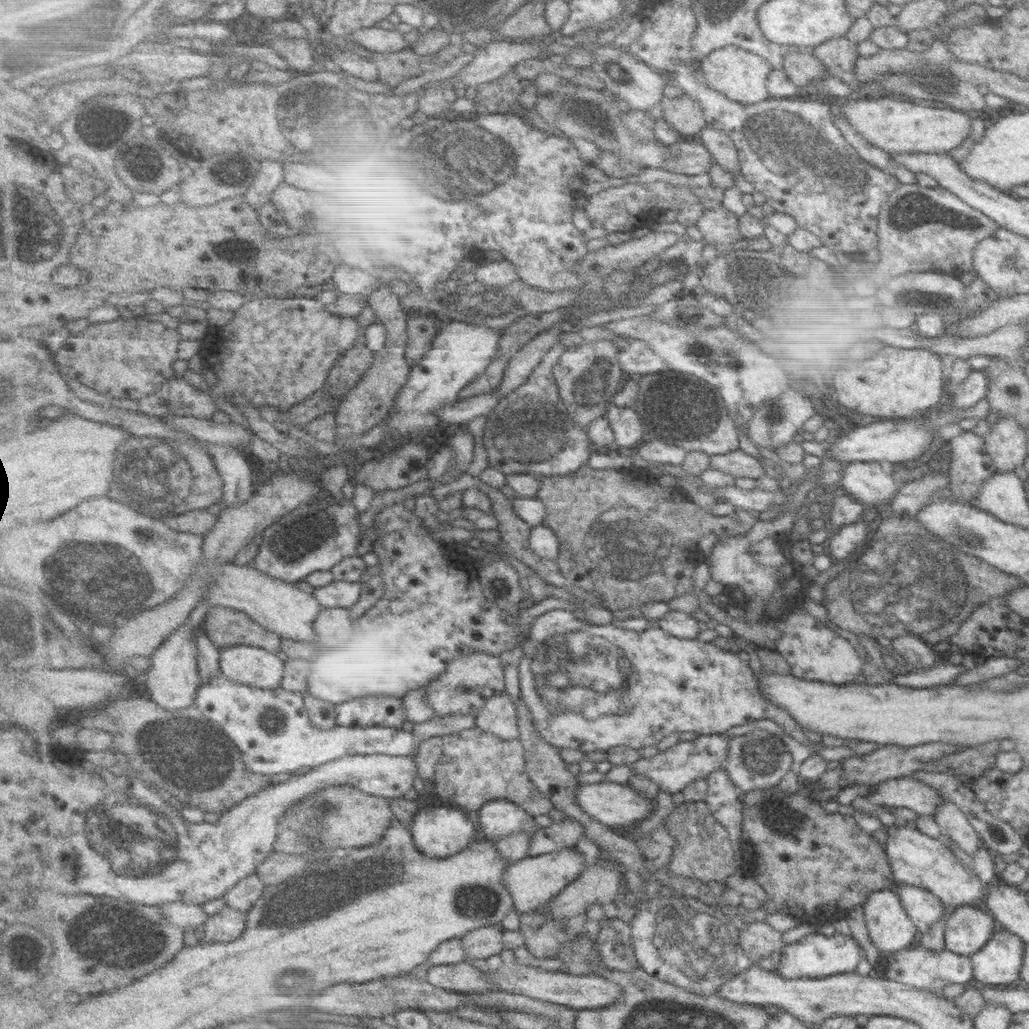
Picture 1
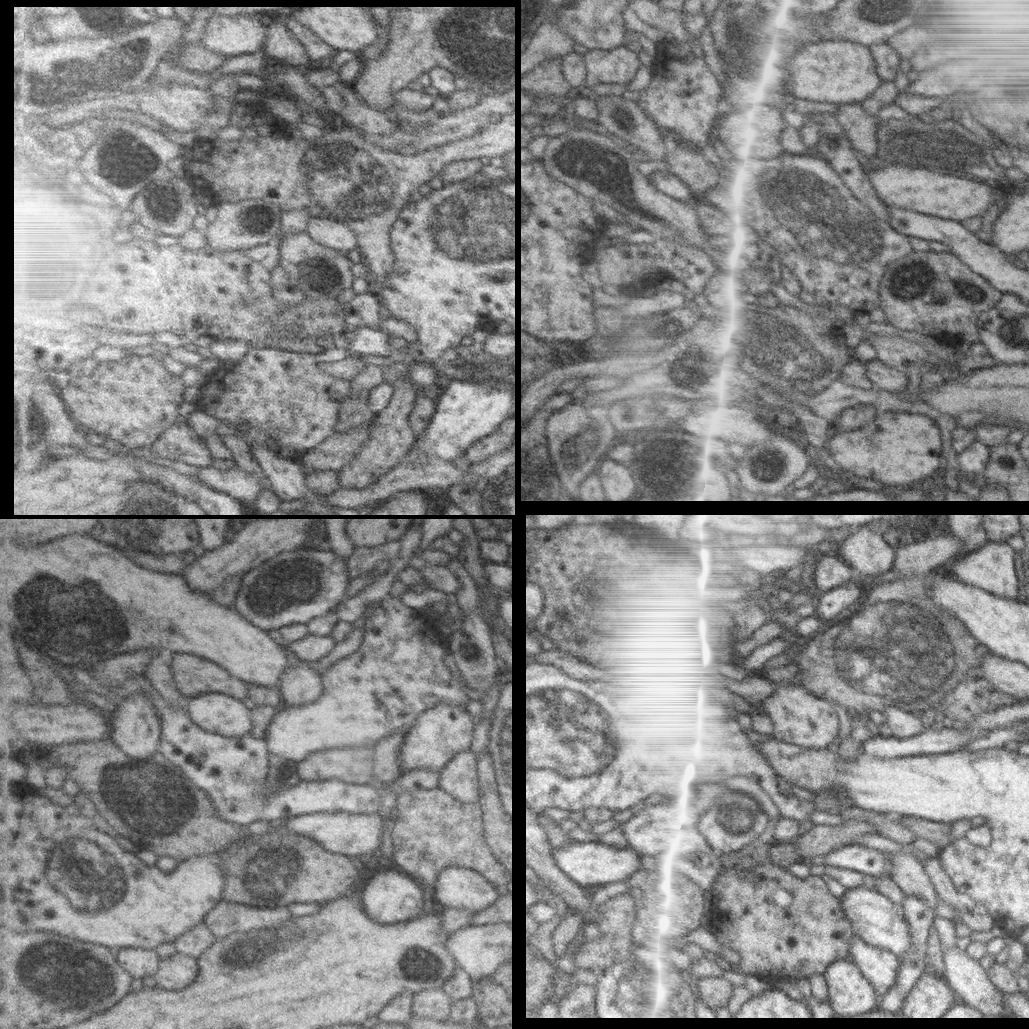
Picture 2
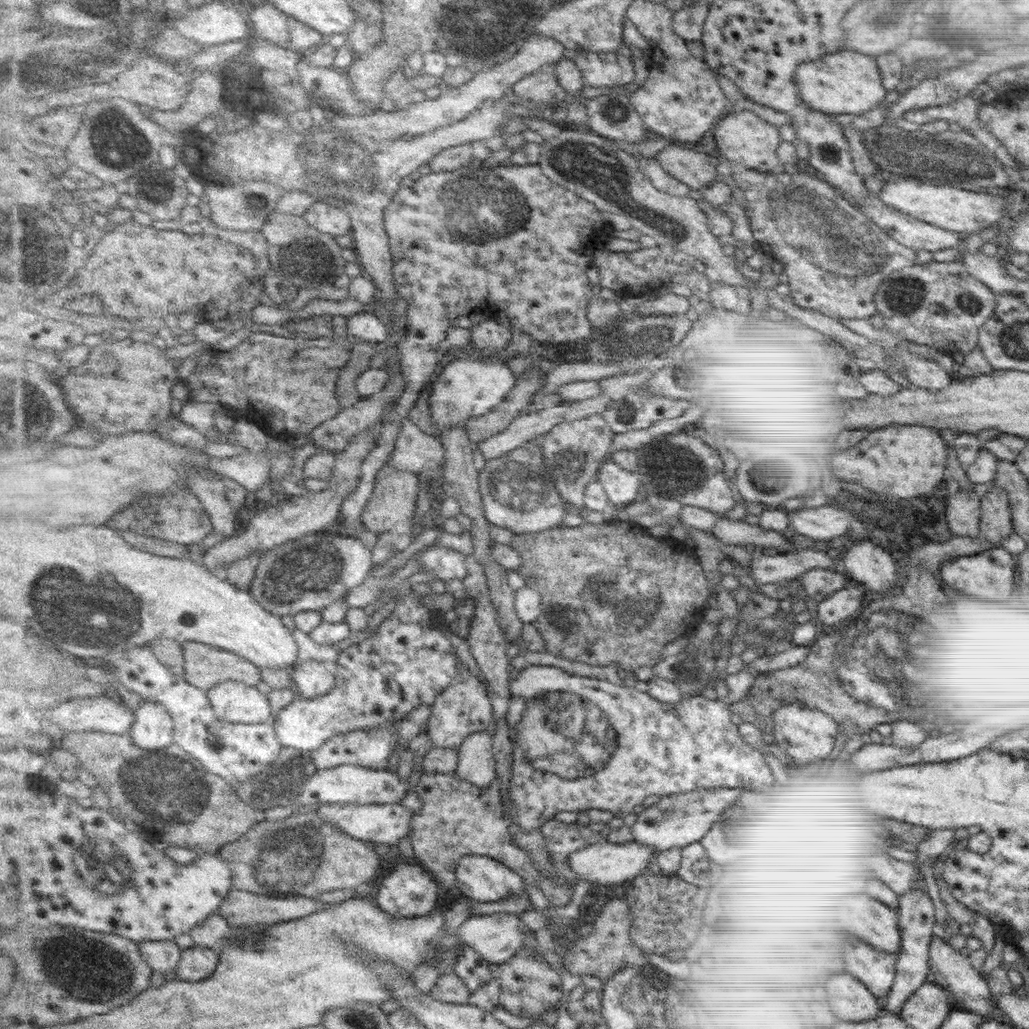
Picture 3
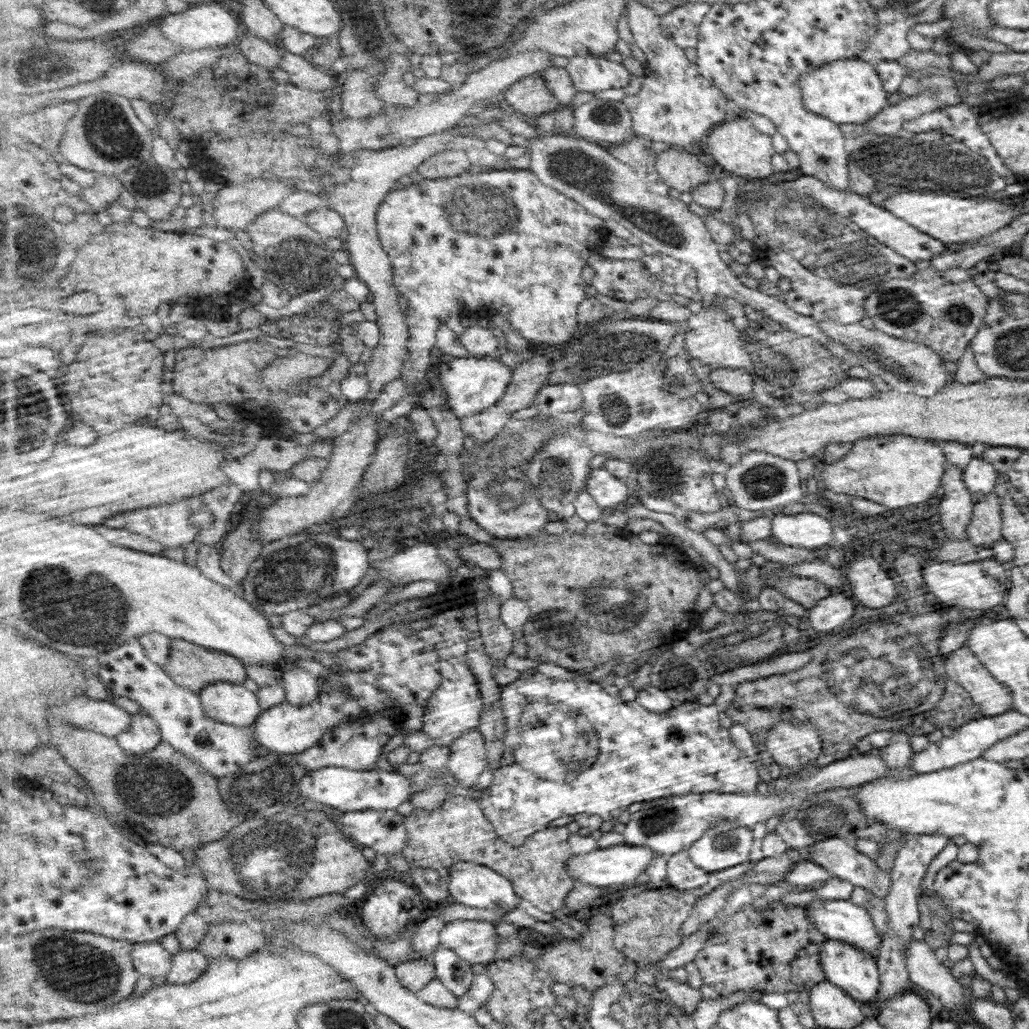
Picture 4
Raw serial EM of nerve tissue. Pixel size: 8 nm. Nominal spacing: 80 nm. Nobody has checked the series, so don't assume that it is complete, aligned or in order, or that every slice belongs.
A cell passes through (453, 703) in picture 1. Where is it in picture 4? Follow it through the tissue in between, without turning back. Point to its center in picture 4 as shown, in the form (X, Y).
(457, 709)

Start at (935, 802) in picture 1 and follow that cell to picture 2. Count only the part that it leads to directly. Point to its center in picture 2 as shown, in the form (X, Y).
(851, 857)

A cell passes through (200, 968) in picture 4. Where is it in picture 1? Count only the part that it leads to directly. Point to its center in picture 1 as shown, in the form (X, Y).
(229, 925)

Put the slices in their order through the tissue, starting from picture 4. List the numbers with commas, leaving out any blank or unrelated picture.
4, 3, 2, 1

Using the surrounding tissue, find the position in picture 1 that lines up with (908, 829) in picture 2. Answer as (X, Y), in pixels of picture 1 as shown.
(934, 761)

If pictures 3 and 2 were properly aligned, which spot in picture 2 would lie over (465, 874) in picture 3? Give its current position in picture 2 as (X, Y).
(448, 888)

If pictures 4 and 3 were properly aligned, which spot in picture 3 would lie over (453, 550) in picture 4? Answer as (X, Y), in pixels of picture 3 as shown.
(462, 546)

